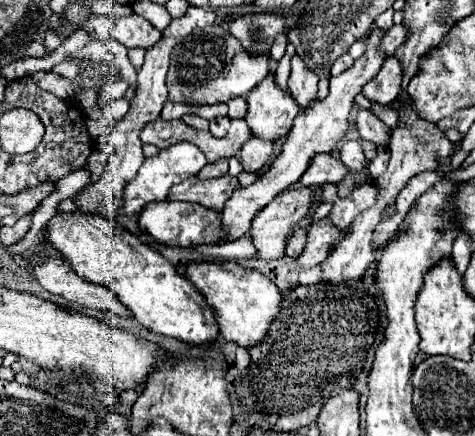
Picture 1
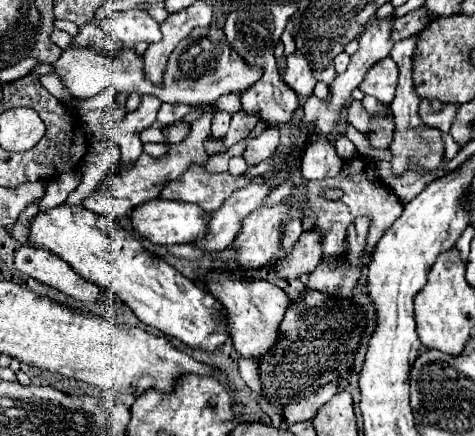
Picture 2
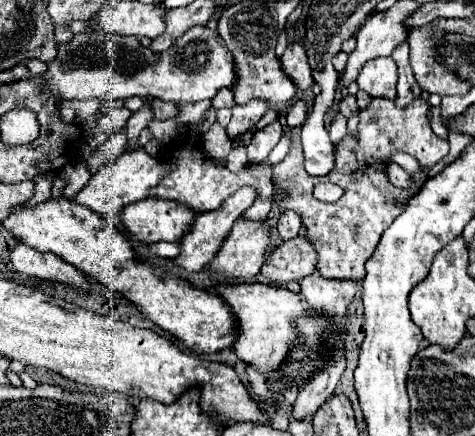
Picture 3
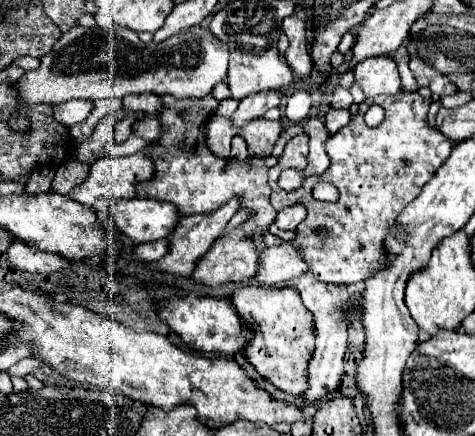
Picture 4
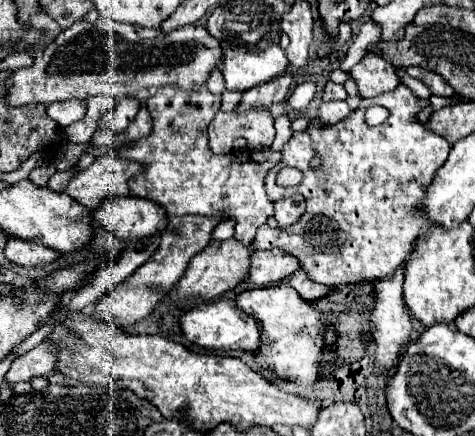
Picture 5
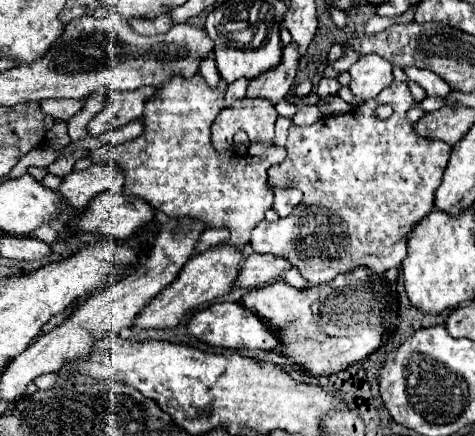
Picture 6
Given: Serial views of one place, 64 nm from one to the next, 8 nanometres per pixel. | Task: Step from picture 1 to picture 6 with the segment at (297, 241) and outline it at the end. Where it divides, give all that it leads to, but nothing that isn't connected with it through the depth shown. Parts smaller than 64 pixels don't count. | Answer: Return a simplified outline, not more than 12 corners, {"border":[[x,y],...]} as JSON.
{"border":[[276,190],[274,210],[290,216],[302,204],[300,190]]}

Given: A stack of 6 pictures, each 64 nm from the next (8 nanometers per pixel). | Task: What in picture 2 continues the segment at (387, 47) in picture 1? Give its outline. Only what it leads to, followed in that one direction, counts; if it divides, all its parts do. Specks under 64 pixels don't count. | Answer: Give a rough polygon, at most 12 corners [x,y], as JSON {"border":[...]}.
{"border":[[424,8],[392,22],[392,40],[400,42],[424,28]]}

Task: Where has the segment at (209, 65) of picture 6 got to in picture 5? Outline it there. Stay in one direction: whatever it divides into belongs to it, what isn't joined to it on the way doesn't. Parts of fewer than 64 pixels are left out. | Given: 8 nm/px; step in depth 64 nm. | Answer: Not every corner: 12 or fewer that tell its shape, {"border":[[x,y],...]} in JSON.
{"border":[[214,70],[208,80],[212,94],[222,94],[226,90],[220,70]]}

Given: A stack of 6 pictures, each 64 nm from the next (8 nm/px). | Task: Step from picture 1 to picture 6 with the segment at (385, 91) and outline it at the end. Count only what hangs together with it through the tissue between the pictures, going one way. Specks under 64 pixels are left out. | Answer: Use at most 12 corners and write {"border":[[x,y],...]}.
{"border":[[376,54],[350,68],[350,90],[376,98],[394,82],[392,64]]}

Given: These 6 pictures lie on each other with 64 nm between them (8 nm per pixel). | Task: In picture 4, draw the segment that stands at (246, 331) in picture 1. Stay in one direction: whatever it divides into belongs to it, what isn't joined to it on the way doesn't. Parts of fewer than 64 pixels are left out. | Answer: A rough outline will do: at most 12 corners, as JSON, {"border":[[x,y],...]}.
{"border":[[288,286],[230,296],[240,354],[278,390],[308,386],[314,320]]}

